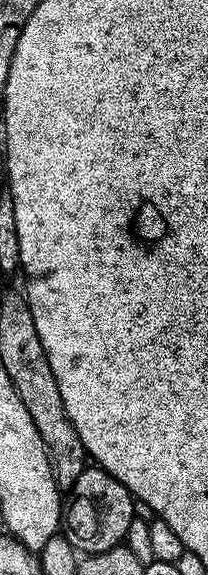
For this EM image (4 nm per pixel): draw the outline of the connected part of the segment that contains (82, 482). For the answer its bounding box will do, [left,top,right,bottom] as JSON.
[63,464,135,555]

